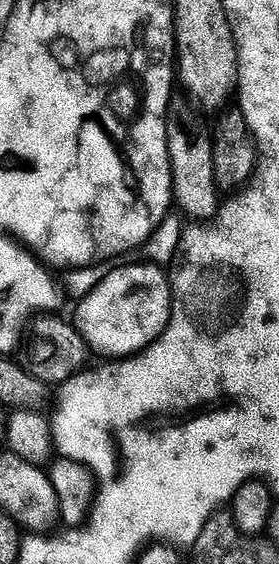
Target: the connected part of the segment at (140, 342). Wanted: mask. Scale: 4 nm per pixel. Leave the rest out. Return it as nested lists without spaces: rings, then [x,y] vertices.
[[[157,263],[126,264],[110,270],[90,293],[81,297],[76,327],[95,353],[129,358],[150,347],[166,332],[172,311],[169,275]]]

